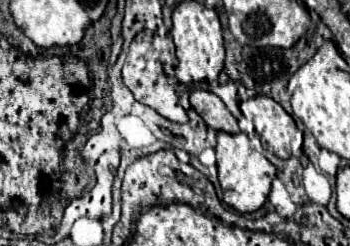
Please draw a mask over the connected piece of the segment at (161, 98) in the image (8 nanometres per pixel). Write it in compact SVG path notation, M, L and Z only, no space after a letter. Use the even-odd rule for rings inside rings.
M137 33L135 41L129 47L127 61L123 65L123 83L129 87L129 91L135 95L135 99L151 109L155 109L159 115L163 115L169 121L175 123L187 123L189 117L185 109L179 103L175 77L175 45L171 39L163 39L157 33Z

